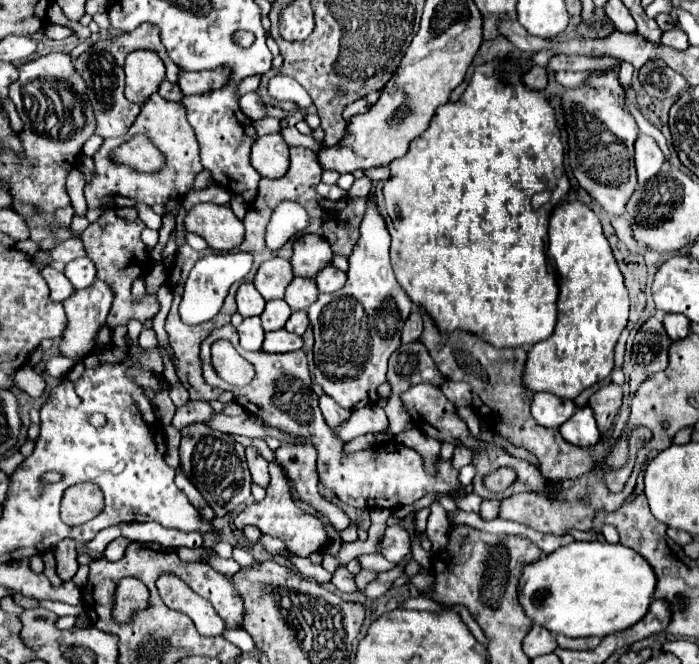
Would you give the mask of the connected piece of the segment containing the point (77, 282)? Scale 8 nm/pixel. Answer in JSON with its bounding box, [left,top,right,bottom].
[64,256,96,290]

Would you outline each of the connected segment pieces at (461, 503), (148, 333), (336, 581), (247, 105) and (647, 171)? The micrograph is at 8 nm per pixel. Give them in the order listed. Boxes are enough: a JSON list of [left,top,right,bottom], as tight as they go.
[[456,494,482,512],[138,329,157,350],[332,566,358,594],[240,92,266,120],[634,134,664,184]]

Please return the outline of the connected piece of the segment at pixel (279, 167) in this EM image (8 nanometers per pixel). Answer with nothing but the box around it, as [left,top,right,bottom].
[252,134,288,178]

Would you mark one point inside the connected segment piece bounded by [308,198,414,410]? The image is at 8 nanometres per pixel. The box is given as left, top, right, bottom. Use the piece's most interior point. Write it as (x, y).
(356, 329)

